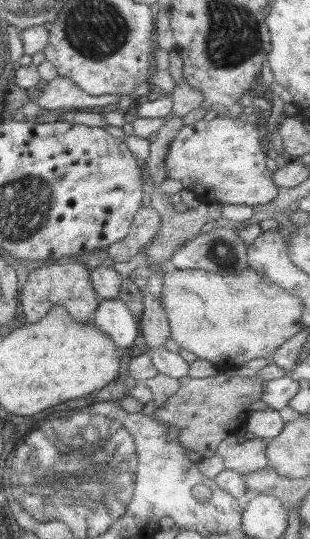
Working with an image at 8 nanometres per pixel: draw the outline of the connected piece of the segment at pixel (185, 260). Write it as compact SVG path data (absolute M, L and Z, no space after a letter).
M218 224L211 229L205 227L194 238L179 246L169 258L178 270L205 270L215 273L220 266L212 260L212 248L216 244L234 244L236 270L246 269L247 246L238 238L236 230Z

